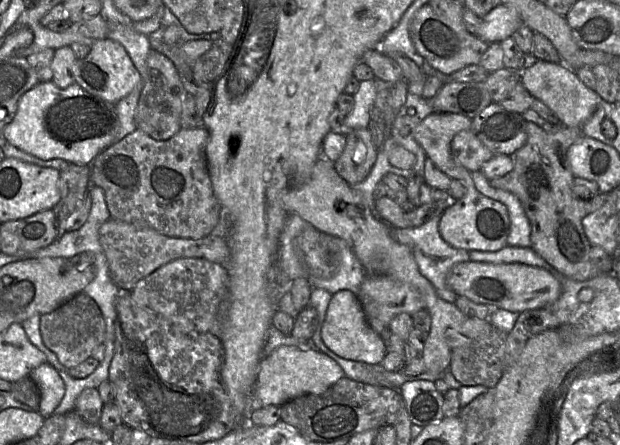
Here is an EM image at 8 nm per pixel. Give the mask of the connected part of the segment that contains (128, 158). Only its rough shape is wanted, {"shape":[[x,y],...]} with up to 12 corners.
{"shape":[[136,129],[90,164],[110,218],[200,239],[220,220],[208,131]]}

